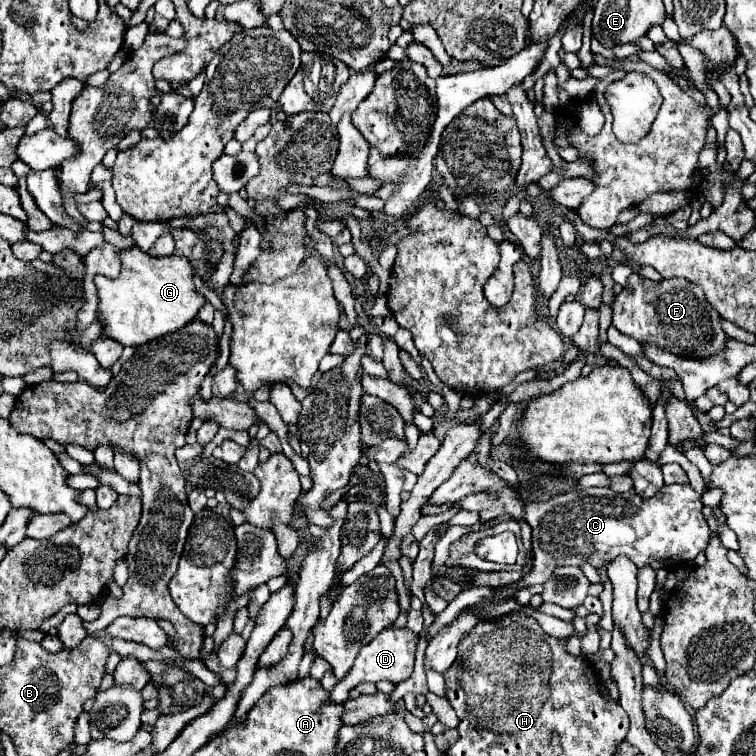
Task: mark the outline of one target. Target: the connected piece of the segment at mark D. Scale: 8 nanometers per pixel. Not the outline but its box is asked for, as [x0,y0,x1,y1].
[330,626,418,704]

